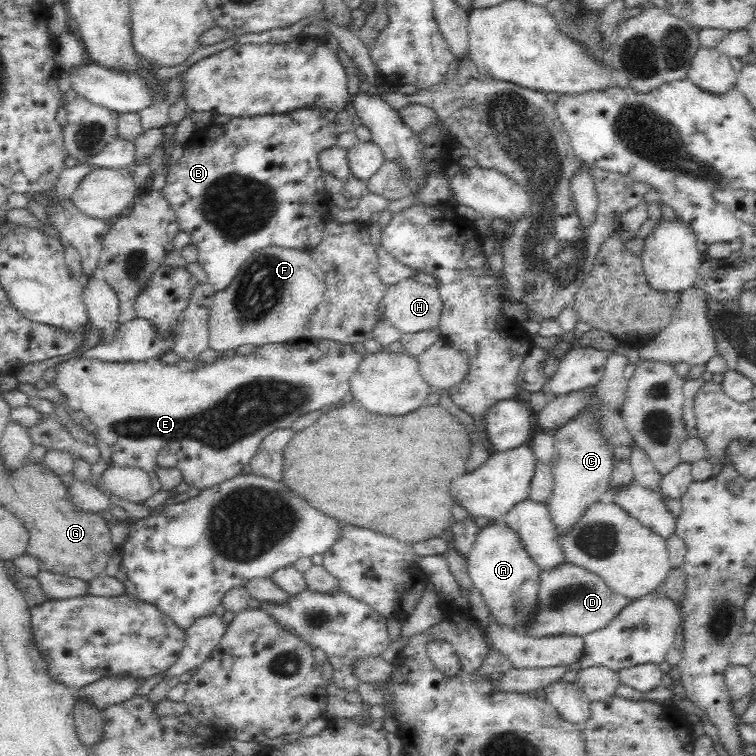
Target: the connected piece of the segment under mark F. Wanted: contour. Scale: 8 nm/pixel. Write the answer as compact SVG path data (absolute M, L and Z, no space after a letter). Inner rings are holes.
M282 247L252 252L232 282L214 295L208 318L209 348L224 352L242 344L259 347L298 339L325 290L324 272L309 252Z

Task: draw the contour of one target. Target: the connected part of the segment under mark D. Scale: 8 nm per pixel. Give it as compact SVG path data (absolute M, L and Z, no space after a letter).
M570 562L556 564L552 570L540 572L538 586L538 613L533 624L522 634L532 637L584 635L606 627L626 606L629 599L616 594L597 574Z

